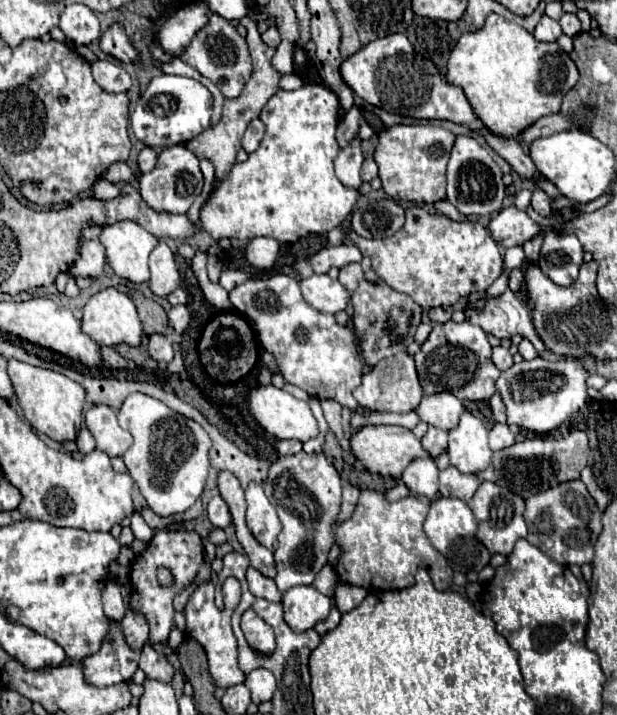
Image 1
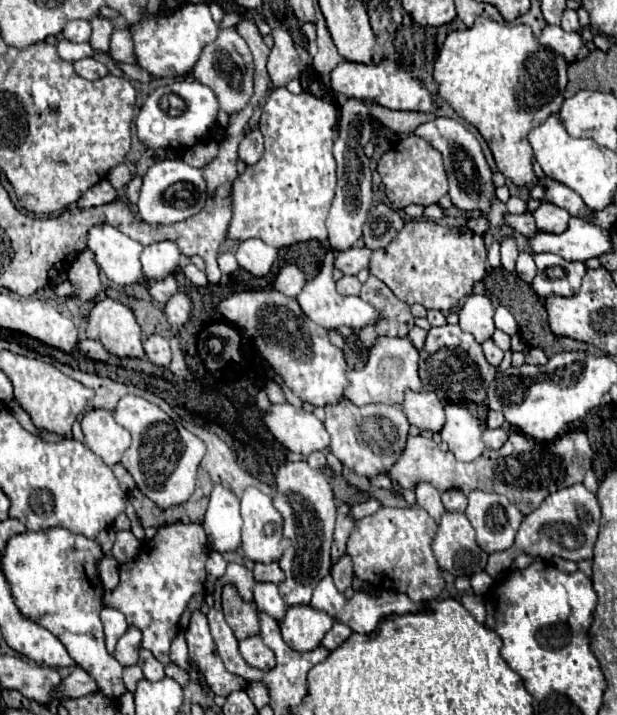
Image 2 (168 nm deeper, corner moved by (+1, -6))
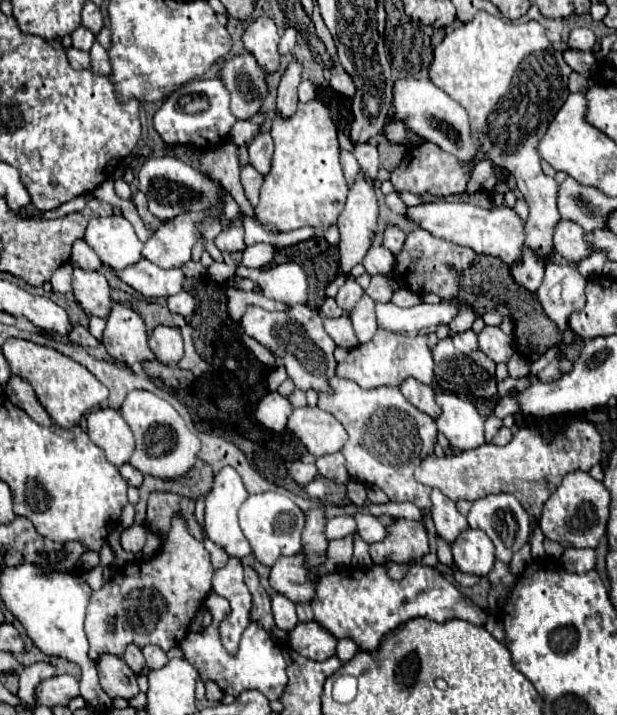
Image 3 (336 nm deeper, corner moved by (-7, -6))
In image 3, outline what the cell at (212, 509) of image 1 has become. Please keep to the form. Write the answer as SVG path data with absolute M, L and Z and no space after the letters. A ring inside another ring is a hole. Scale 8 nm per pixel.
M224 466L220 472L214 474L214 484L212 484L212 490L208 492L208 498L206 498L204 528L206 528L208 538L216 546L220 546L222 550L226 550L228 556L234 556L234 558L244 558L244 556L248 556L252 552L250 544L244 538L242 528L238 524L238 508L240 508L240 504L246 498L248 498L248 492L244 488L244 482L242 482L240 474L232 466Z

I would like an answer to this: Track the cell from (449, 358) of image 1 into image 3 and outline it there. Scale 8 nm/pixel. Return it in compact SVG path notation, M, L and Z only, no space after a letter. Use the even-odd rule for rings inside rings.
M472 330L460 332L454 338L440 340L438 346L432 350L434 354L434 374L436 382L442 390L448 390L458 396L476 396L476 398L492 398L496 396L496 376L494 376L494 362L478 348L476 334Z

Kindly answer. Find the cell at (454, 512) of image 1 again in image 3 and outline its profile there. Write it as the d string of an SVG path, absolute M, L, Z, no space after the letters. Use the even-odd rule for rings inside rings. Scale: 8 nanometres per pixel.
M468 528L458 536L458 540L452 544L454 564L468 574L474 576L486 576L496 562L492 540L482 530Z

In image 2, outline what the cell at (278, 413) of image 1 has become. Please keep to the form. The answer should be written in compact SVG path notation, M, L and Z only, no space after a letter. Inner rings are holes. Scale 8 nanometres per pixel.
M288 402L272 404L264 414L264 422L274 438L290 452L308 456L314 450L326 450L330 444L324 424L312 412L294 408Z

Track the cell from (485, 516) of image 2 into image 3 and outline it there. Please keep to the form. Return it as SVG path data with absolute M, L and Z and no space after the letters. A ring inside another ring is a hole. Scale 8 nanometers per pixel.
M490 494L472 502L472 508L468 512L468 524L470 528L484 530L488 534L488 538L496 546L496 558L504 564L510 564L512 556L528 542L530 536L530 516L512 494Z

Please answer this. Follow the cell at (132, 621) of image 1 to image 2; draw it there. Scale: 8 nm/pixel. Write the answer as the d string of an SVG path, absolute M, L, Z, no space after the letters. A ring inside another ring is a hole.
M134 626L126 630L126 634L116 644L116 660L122 666L132 666L138 662L138 650L142 644L142 632Z

